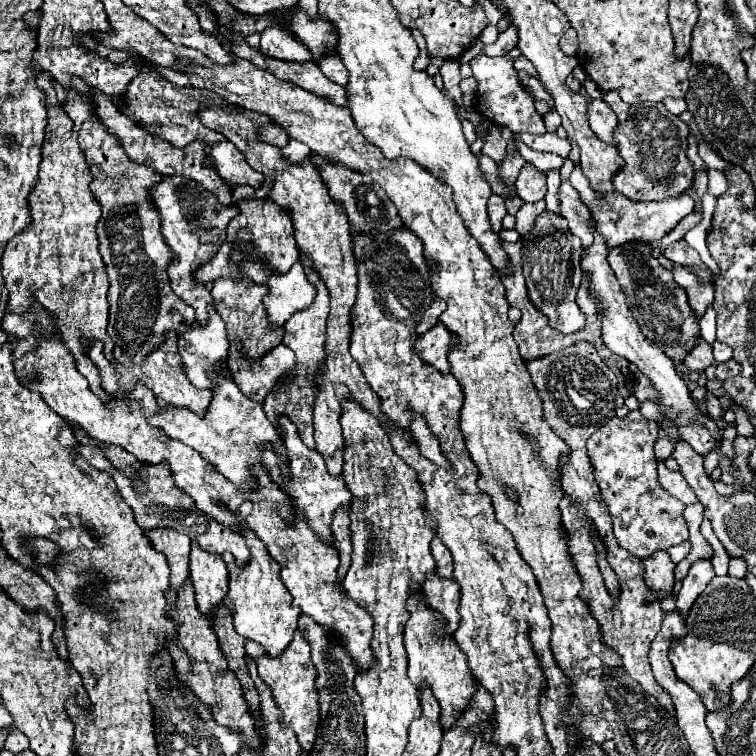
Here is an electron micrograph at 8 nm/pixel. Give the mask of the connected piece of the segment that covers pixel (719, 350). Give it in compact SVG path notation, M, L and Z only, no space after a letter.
M715 342L712 344L713 355L718 363L724 363L733 357L733 350L728 345Z

